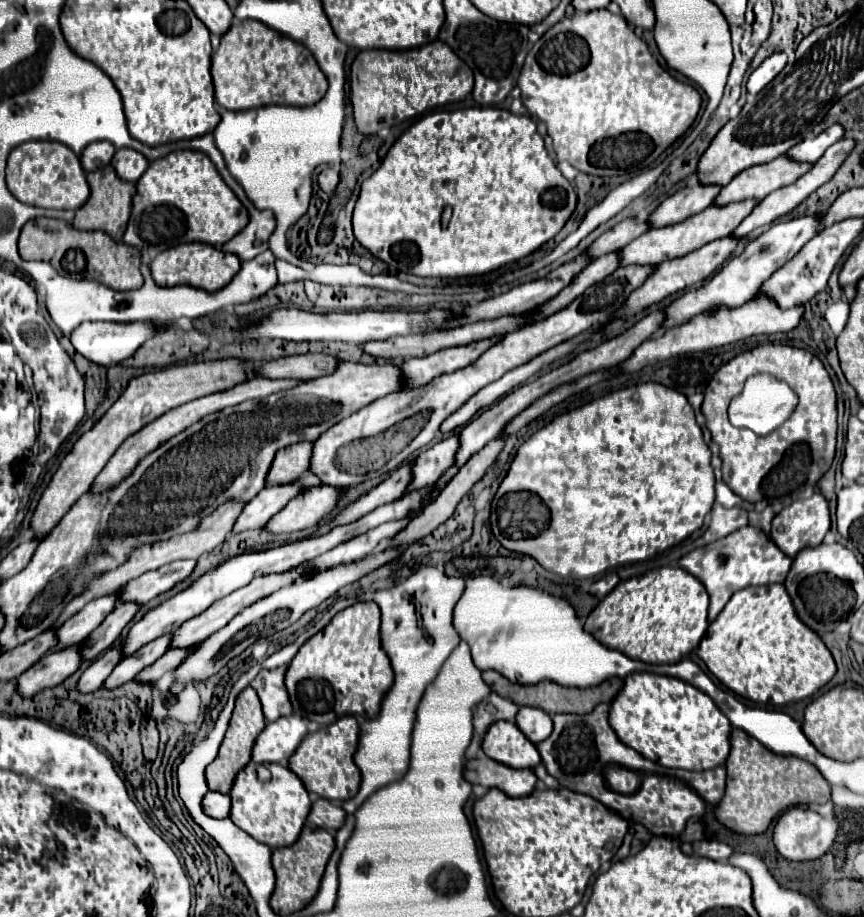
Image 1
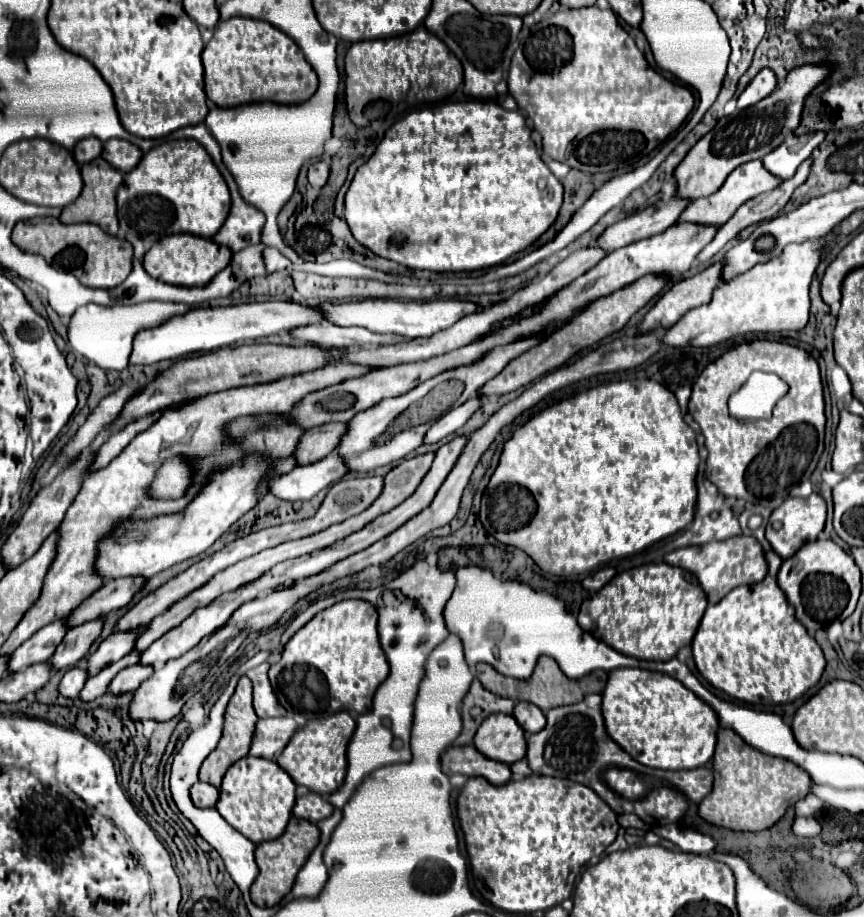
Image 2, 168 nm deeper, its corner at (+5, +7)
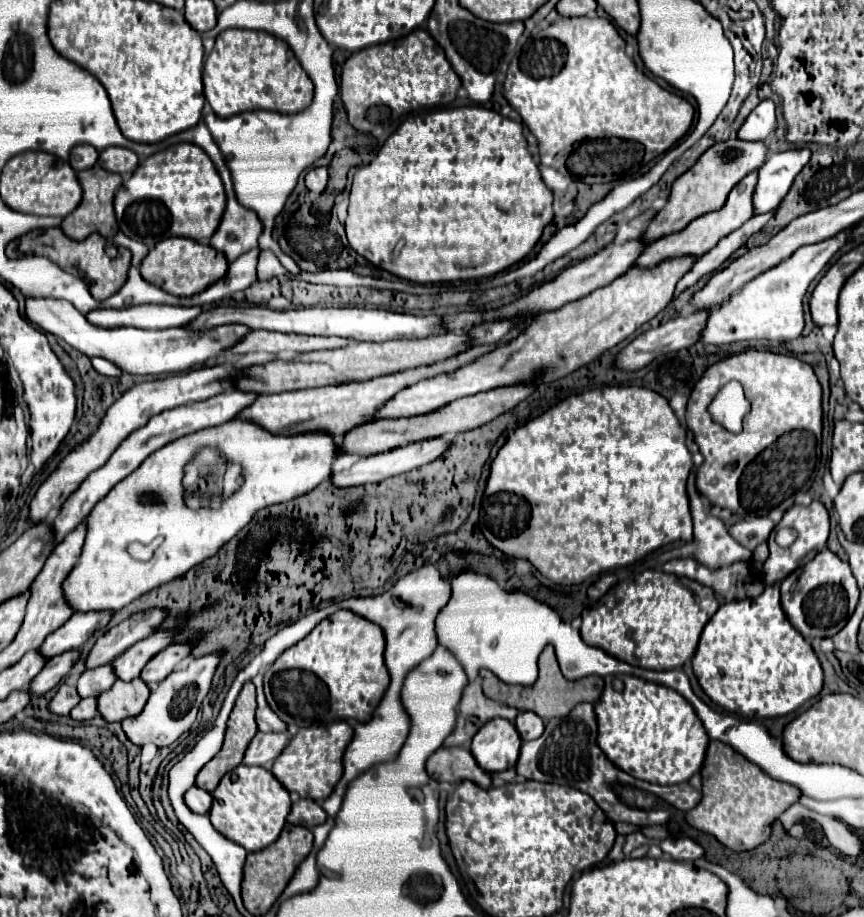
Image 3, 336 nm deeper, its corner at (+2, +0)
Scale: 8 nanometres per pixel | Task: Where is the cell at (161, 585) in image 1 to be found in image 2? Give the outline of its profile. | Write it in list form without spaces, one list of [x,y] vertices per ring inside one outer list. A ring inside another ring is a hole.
[[[124,577],[102,585],[66,617],[66,627],[78,627],[86,621],[106,617],[108,613],[126,607],[140,585],[144,585],[142,577],[132,577],[132,579]]]

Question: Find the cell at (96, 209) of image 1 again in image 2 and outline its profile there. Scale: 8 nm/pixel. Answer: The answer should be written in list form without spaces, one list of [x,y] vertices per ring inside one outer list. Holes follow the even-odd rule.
[[[102,157],[82,165],[80,173],[84,179],[84,189],[74,203],[70,203],[68,207],[62,209],[62,215],[58,219],[66,225],[70,225],[70,223],[94,223],[94,225],[100,225],[100,229],[104,229],[106,233],[116,235],[118,233],[116,189],[122,185],[122,173],[116,171],[112,165],[108,165],[108,161],[104,161]]]

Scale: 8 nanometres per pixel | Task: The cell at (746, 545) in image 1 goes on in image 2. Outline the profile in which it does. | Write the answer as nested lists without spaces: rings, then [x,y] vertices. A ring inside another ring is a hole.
[[[746,535],[730,537],[728,541],[712,541],[702,547],[676,549],[672,553],[666,553],[664,561],[668,565],[676,565],[676,567],[682,567],[682,569],[688,569],[690,573],[694,573],[698,577],[700,585],[704,587],[710,605],[718,603],[732,587],[752,585],[752,583],[762,581],[768,571],[768,563],[764,559],[764,549],[760,547],[760,543],[754,537],[746,537]]]

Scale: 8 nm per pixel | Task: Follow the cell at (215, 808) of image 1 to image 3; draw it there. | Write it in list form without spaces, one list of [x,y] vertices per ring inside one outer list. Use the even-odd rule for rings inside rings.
[[[197,786],[189,788],[185,794],[185,804],[195,812],[195,814],[207,814],[213,804],[213,796],[207,790],[201,790]]]

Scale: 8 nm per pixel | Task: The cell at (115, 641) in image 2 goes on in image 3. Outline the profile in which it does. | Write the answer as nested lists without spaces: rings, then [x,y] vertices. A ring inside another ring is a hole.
[[[103,664],[99,668],[93,670],[85,670],[77,682],[77,690],[81,698],[87,696],[99,696],[101,692],[109,690],[113,686],[113,682],[117,680],[115,670],[111,664]]]

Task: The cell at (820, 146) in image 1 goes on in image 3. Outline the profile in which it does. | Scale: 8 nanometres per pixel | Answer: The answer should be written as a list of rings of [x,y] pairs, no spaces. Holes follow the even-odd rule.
[[[789,148],[773,152],[759,168],[759,182],[755,190],[755,214],[773,210],[789,192],[795,176],[811,158],[809,148]]]

